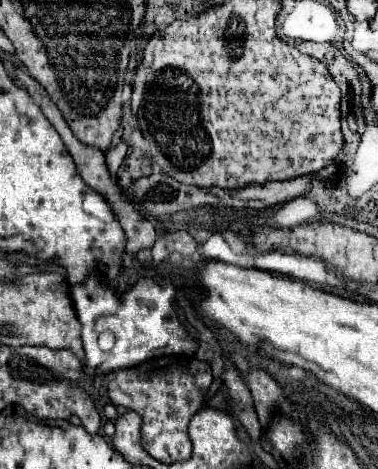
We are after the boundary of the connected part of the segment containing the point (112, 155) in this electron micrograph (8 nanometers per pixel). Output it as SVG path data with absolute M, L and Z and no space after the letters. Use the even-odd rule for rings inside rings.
M118 143L106 151L106 163L108 163L108 171L112 177L116 177L116 171L122 165L124 157L126 157L126 145L124 143Z

